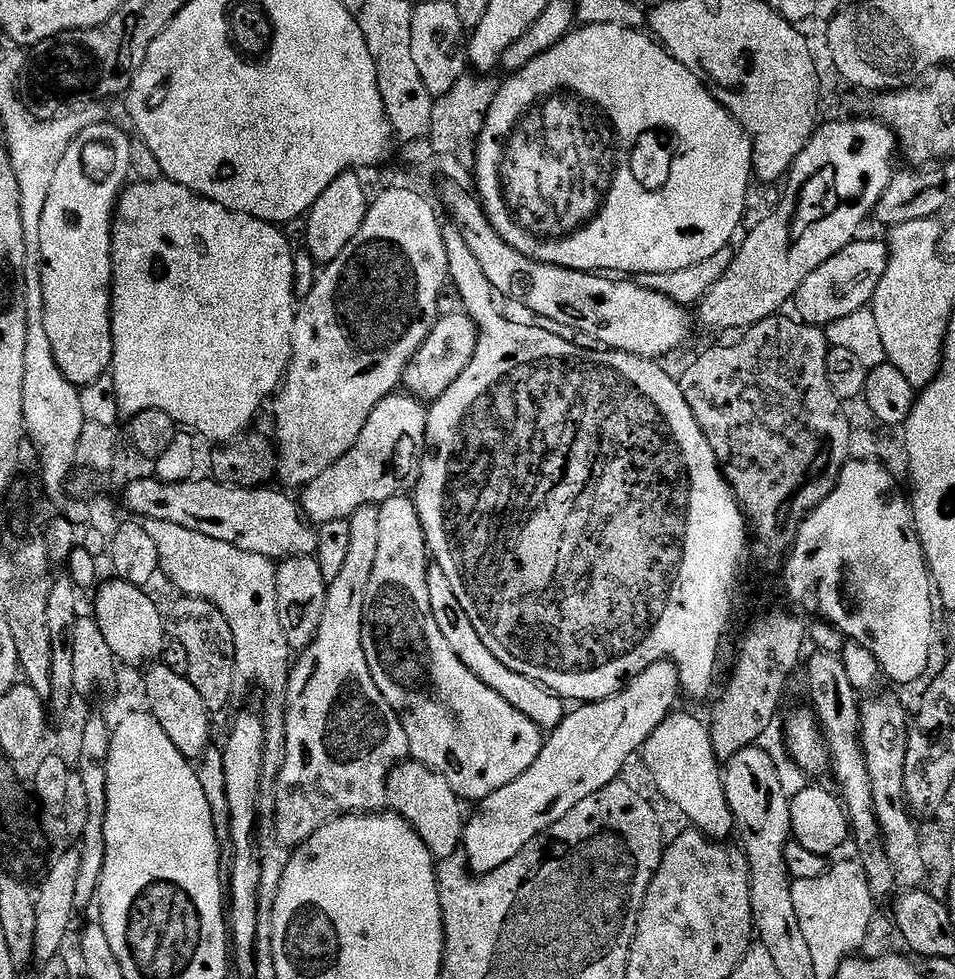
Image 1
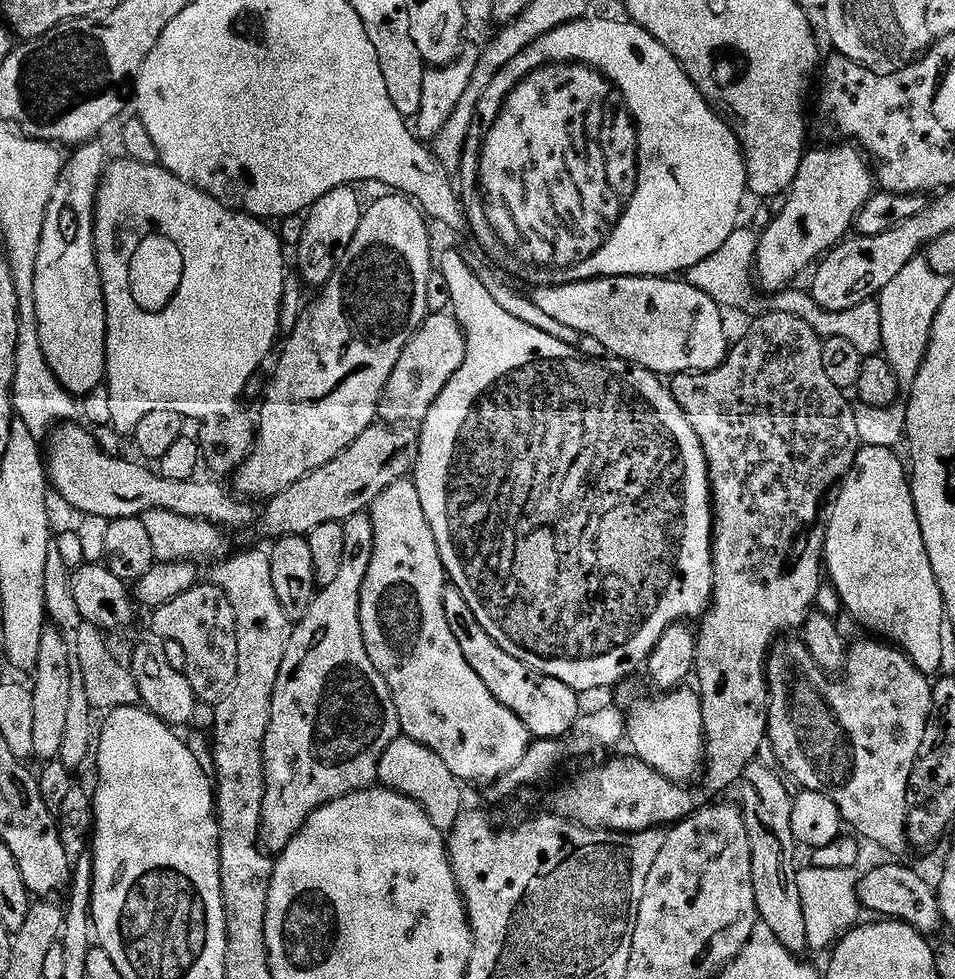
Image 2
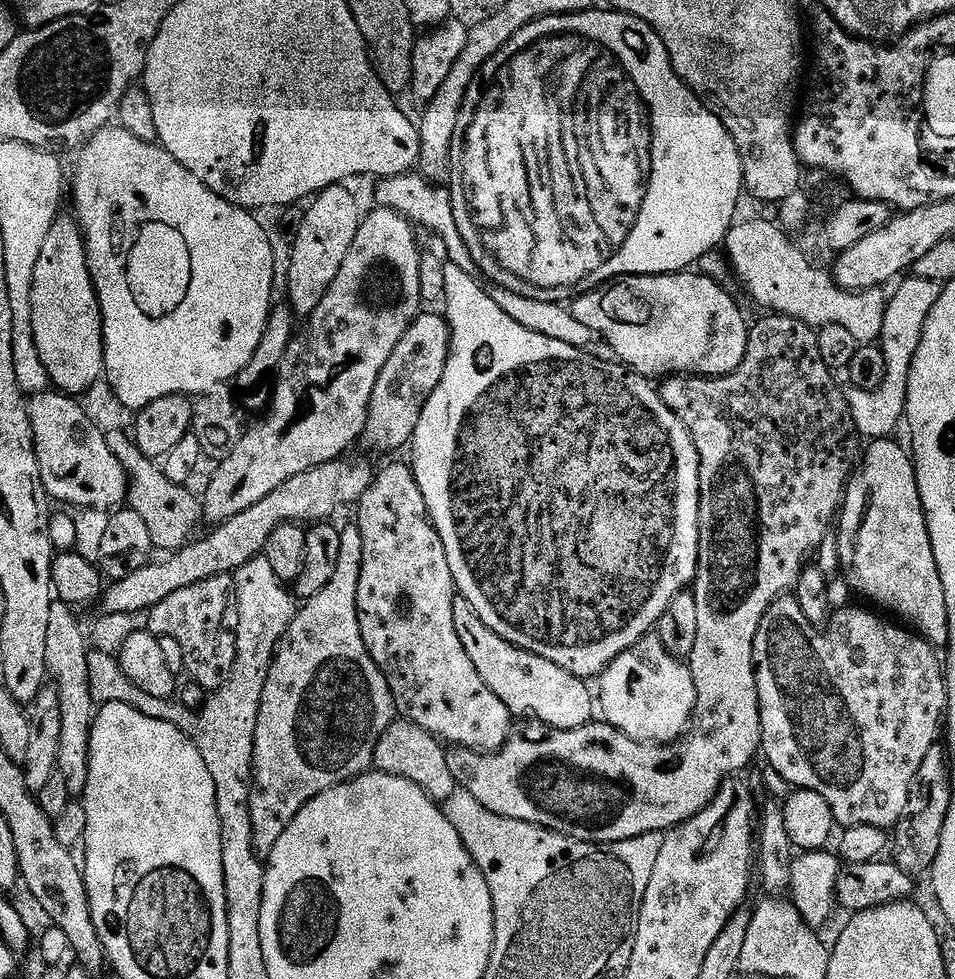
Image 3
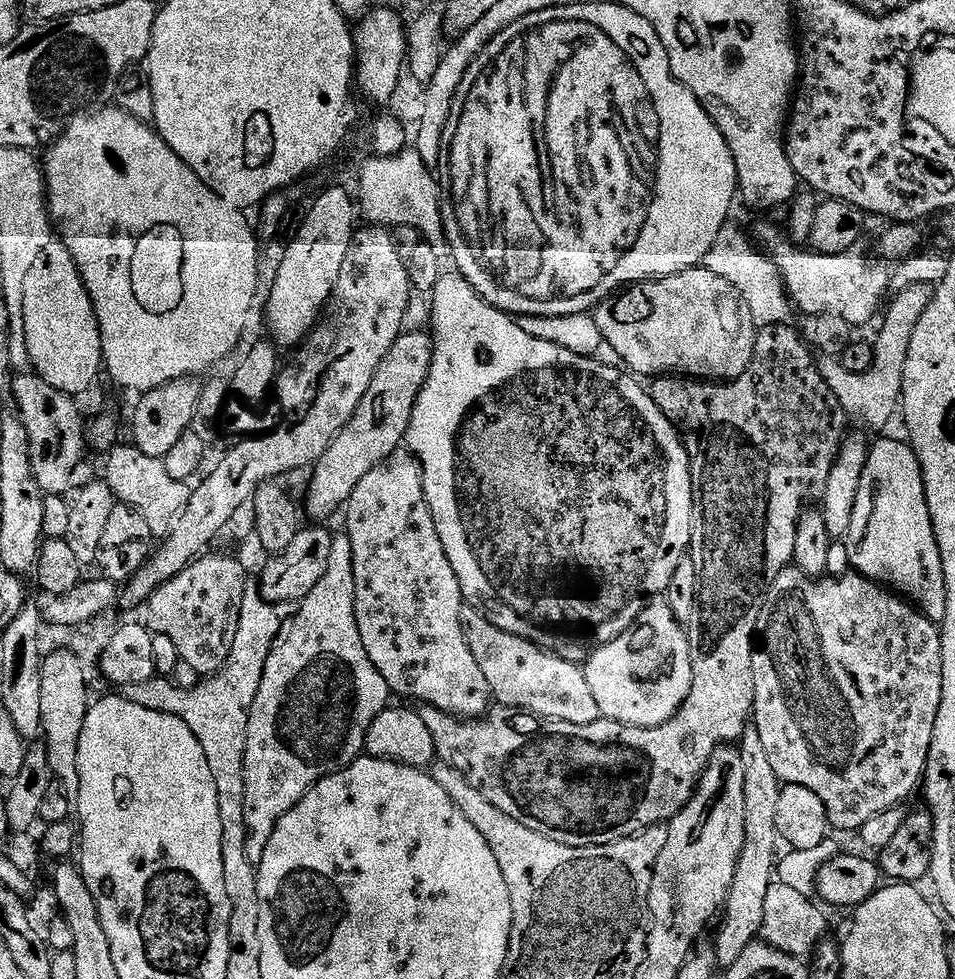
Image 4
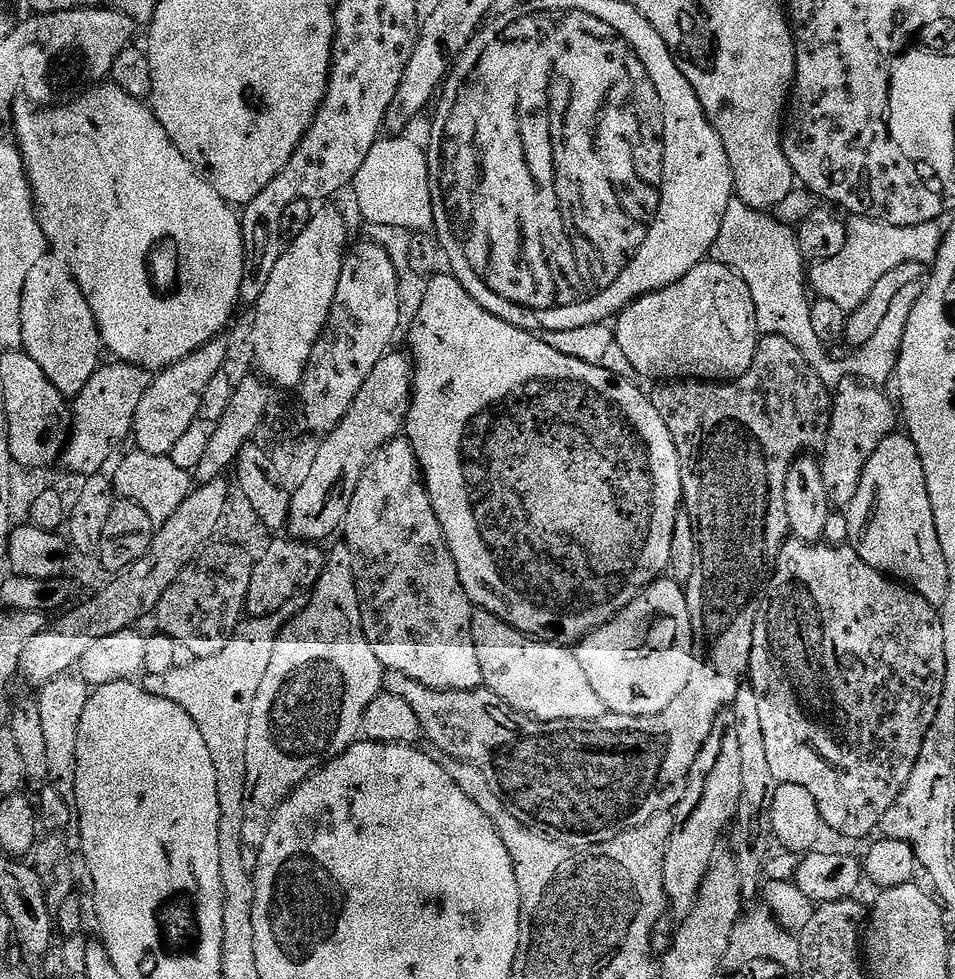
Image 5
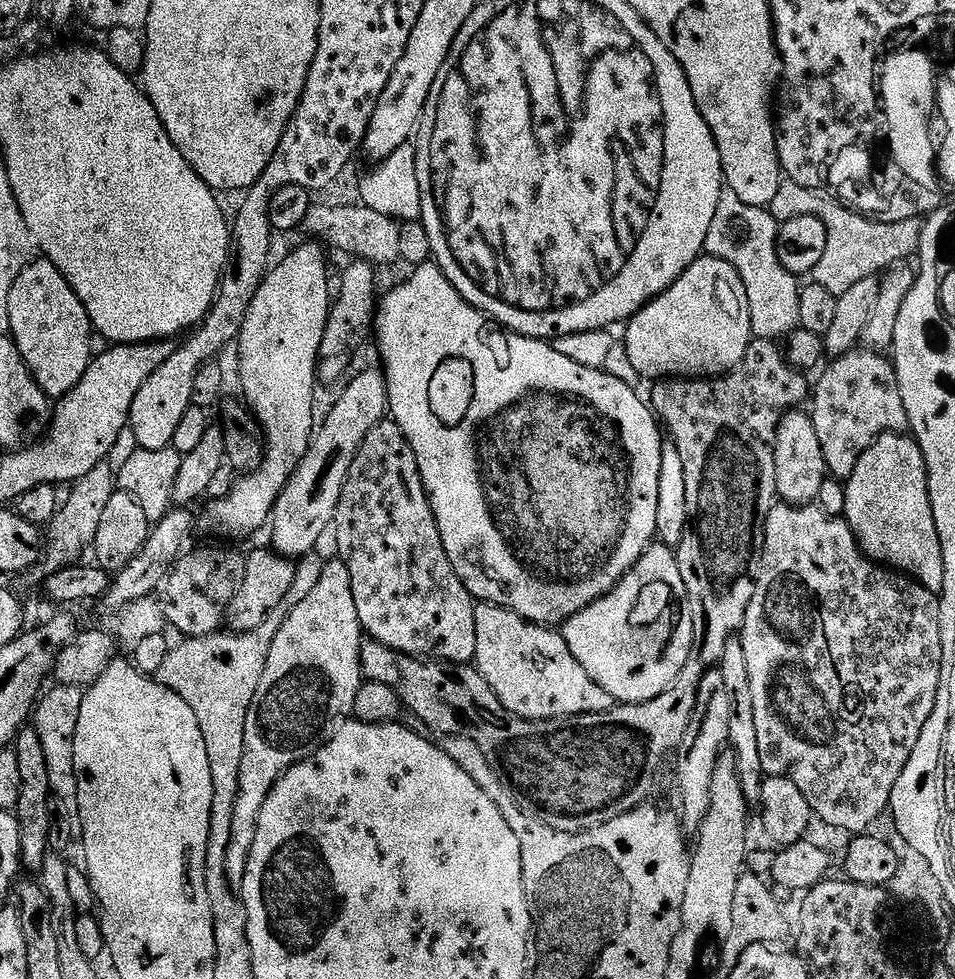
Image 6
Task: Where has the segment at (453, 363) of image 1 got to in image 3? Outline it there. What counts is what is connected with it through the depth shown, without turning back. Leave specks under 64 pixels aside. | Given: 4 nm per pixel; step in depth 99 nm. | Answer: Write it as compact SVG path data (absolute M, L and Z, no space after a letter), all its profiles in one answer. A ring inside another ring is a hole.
M427 312L417 316L406 334L402 334L402 342L394 346L394 354L386 358L386 366L382 366L378 382L374 382L374 394L370 394L368 421L362 437L362 444L372 452L407 449L430 394L434 394L442 382L452 345L452 331L443 315L435 316L434 313Z

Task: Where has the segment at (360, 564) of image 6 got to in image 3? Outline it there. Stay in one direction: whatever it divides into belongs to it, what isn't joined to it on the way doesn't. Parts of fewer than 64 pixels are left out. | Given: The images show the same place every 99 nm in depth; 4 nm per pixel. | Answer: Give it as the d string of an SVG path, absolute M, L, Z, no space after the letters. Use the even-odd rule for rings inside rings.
M404 463L388 464L381 472L379 469L373 475L371 486L355 505L354 511L356 511L354 522L362 534L362 578L358 578L358 626L362 630L362 642L366 642L366 650L370 654L370 658L374 658L378 670L382 670L382 674L390 686L397 713L403 719L422 726L422 730L432 733L437 740L445 745L469 748L472 752L485 754L498 751L508 741L508 737L513 731L514 716L498 698L498 694L494 694L494 690L490 690L490 686L486 686L486 682L482 682L478 670L474 670L474 662L470 662L470 658L466 658L466 650L462 650L458 630L454 630L454 602L458 593L454 578L450 574L450 562L446 562L446 546L442 546L442 538L438 538L438 530L432 525L431 518L428 517L426 498L422 498L422 490L418 486L416 475L412 473L411 467Z

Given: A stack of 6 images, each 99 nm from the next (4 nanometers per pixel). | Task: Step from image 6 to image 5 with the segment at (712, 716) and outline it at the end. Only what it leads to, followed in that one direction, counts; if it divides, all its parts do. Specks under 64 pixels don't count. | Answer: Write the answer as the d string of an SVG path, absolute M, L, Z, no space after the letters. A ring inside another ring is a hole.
M725 710L720 713L720 719L712 727L712 733L706 738L702 750L696 755L694 766L688 775L688 785L679 806L674 810L674 830L670 834L668 849L664 855L662 866L662 882L667 899L672 900L681 910L691 908L692 901L696 898L696 892L700 884L706 878L708 867L718 855L716 847L720 844L720 835L733 827L736 819L736 811L740 805L742 794L742 770L738 751L738 730L732 722L731 711Z

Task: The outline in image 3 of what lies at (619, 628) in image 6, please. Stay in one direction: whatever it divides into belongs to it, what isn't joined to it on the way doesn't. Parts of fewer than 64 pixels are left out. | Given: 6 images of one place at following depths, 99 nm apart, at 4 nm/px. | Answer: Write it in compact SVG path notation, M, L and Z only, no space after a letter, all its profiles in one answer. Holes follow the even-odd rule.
M659 635L643 636L630 650L618 654L614 662L599 677L598 708L604 711L603 719L622 734L643 744L671 744L679 740L692 722L692 711L696 708L696 687L691 667L681 657L671 656L662 646Z

